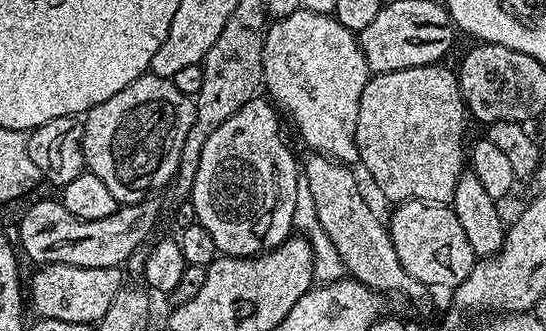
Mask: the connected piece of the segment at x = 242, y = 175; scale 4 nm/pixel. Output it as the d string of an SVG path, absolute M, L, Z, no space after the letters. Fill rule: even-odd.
M254 97L243 105L204 142L190 195L198 223L207 229L218 252L224 256L247 257L273 251L285 243L294 230L295 198L301 178L299 161L279 133L278 110L268 100L262 99Z

